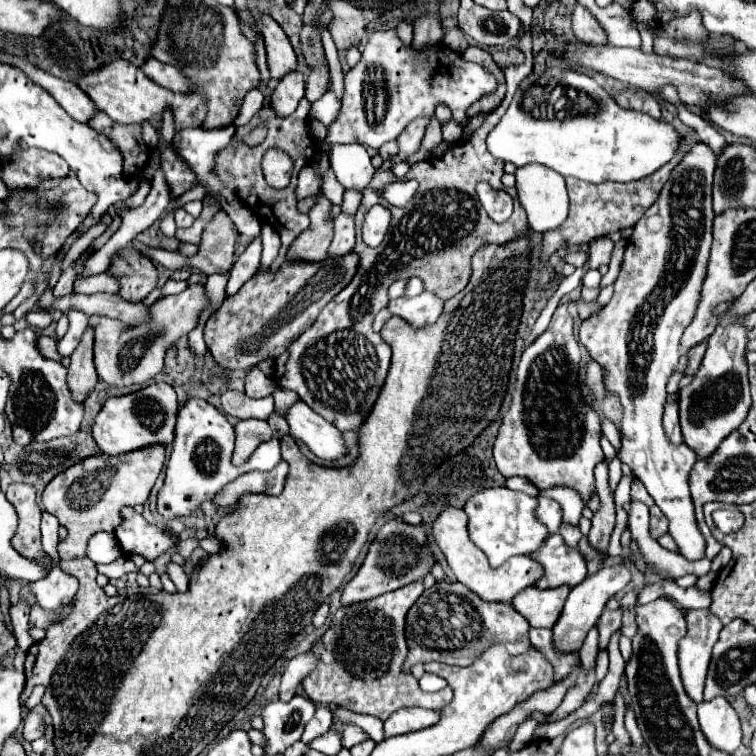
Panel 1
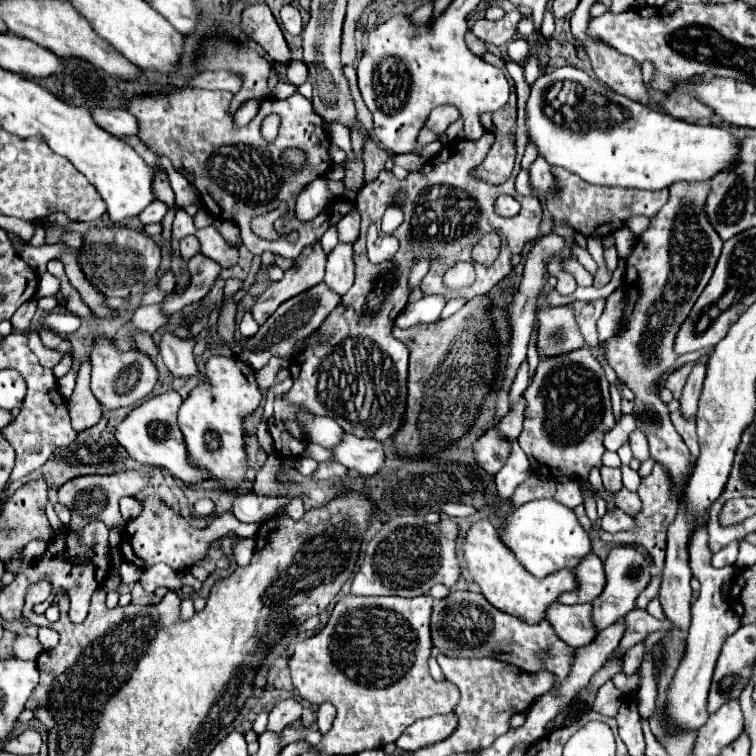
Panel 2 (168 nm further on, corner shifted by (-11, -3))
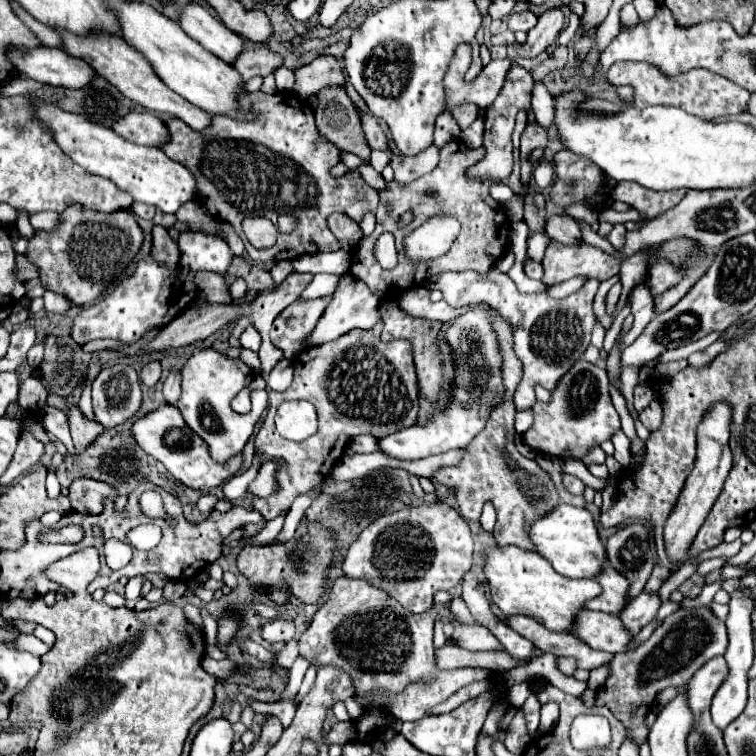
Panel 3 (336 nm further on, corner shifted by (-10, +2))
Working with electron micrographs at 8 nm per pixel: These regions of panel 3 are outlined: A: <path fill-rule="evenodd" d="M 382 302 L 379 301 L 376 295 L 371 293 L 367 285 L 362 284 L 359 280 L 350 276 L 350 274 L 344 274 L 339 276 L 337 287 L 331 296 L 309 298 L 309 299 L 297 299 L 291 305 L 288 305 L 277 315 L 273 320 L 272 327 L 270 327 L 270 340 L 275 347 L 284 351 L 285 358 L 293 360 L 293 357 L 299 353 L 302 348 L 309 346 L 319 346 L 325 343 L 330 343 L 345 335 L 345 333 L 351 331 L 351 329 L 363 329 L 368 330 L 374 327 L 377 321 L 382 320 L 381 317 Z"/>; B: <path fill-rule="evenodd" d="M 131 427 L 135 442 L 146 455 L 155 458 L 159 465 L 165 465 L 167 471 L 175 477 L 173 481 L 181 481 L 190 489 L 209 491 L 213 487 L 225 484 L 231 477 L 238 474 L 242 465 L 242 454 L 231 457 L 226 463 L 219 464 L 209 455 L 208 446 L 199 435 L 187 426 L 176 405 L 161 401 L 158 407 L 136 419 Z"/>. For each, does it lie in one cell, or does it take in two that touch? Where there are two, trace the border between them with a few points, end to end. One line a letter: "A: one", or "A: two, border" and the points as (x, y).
A: two, border (330, 296), (329, 302), (313, 329), (301, 342), (302, 347)
B: one

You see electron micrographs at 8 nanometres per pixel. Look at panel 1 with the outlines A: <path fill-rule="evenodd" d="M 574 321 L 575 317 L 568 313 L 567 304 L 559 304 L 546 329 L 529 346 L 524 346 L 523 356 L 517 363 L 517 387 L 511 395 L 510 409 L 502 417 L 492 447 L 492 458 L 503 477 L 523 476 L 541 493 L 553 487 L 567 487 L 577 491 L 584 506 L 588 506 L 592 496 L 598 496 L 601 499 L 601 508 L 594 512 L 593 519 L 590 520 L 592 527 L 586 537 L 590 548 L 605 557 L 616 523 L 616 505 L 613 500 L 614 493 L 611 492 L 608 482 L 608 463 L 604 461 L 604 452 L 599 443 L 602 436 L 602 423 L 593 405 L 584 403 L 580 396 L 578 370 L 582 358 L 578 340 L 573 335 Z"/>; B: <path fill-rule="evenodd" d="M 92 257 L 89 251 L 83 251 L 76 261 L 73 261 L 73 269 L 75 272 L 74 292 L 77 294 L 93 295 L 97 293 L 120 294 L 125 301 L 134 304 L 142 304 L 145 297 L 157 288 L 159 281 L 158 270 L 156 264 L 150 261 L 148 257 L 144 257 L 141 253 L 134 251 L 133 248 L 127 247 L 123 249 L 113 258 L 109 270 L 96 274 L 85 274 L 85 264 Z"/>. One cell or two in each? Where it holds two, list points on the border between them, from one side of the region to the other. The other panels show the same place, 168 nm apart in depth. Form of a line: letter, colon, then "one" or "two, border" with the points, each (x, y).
A: two, border (603, 461), (593, 470), (596, 495)
B: two, border (109, 270), (119, 282), (119, 293)

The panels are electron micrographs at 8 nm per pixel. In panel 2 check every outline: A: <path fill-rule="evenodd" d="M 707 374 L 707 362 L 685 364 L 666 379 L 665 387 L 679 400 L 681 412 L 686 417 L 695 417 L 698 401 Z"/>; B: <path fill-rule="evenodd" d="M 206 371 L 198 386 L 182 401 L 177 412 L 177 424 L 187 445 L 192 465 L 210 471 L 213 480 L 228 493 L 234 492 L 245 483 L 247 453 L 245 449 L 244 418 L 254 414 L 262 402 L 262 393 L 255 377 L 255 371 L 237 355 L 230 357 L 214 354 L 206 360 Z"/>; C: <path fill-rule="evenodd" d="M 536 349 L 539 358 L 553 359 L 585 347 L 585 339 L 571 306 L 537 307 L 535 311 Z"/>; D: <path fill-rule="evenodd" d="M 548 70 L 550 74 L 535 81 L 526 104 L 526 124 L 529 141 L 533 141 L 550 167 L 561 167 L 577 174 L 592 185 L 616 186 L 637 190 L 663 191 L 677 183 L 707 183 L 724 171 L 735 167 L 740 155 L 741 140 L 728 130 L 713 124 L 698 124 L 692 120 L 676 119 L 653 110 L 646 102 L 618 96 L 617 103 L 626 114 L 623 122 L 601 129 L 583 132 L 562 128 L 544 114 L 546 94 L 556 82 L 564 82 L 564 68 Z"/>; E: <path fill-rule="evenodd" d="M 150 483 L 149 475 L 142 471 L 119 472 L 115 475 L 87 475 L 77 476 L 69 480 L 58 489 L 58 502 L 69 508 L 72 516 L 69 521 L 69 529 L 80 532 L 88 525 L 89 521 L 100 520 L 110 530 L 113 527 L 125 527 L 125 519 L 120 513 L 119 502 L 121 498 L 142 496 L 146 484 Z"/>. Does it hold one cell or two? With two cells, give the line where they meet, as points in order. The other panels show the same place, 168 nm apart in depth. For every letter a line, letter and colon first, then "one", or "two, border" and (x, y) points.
A: two, border (695, 364), (687, 375), (679, 399)
B: one
C: one
D: one
E: one

